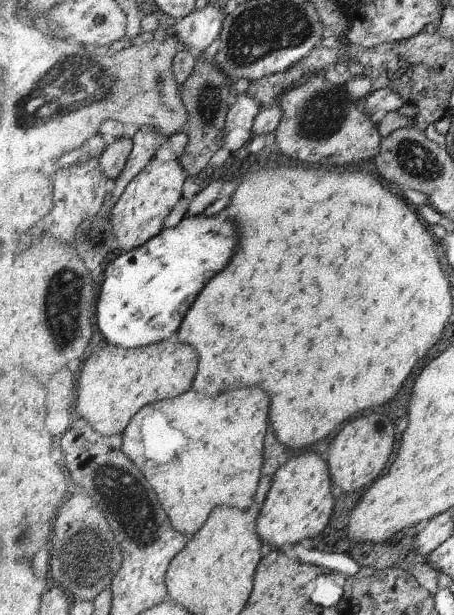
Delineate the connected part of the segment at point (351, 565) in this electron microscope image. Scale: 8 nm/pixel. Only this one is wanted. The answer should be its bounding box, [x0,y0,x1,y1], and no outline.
[293,543,360,577]

